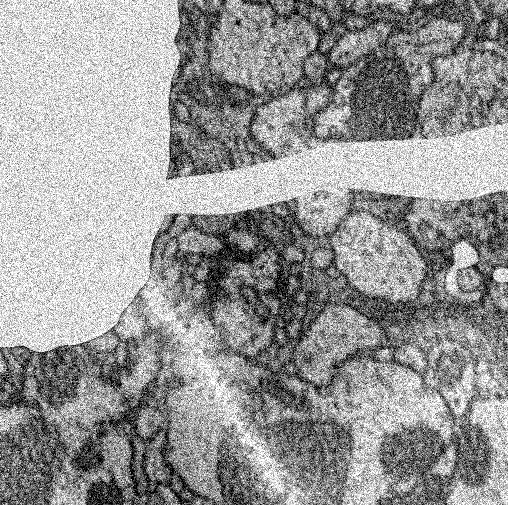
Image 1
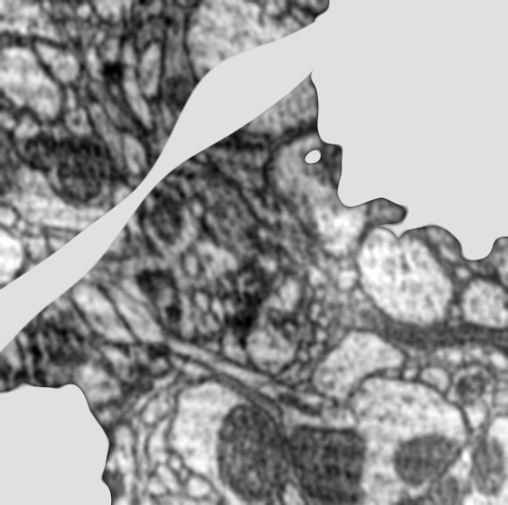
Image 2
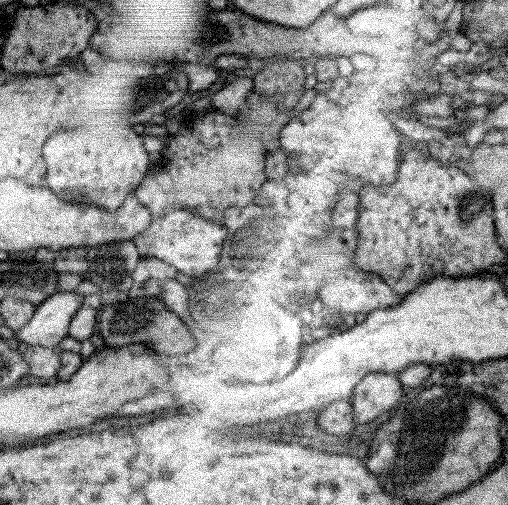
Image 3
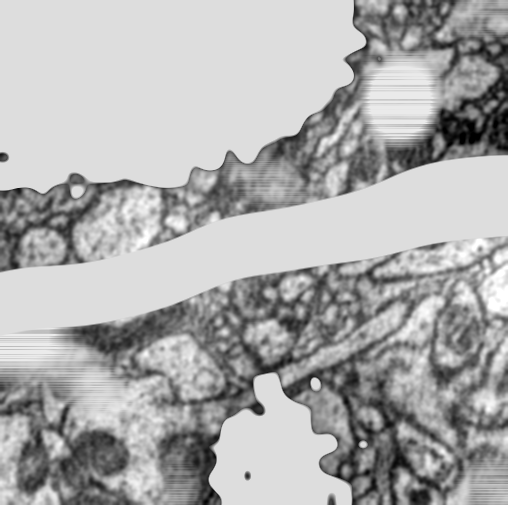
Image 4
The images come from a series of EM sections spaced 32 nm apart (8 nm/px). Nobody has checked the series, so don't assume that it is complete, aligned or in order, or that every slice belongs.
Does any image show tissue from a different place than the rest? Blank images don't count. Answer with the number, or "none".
3

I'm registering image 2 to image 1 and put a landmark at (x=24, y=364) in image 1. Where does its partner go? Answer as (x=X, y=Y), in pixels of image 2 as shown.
(x=28, y=340)

